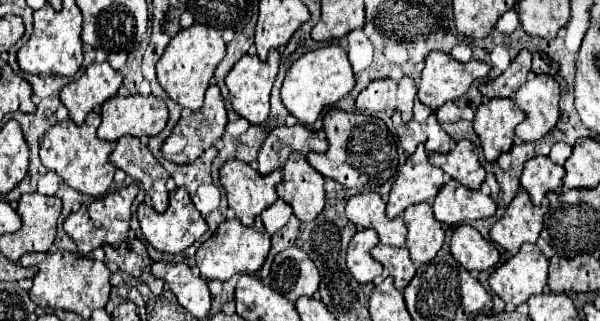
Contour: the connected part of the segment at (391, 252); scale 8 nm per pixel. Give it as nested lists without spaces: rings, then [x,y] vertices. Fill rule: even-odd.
[[[377,245],[377,247],[373,247],[371,255],[391,273],[399,291],[403,291],[409,285],[409,281],[415,277],[415,265],[409,257],[407,247]]]

